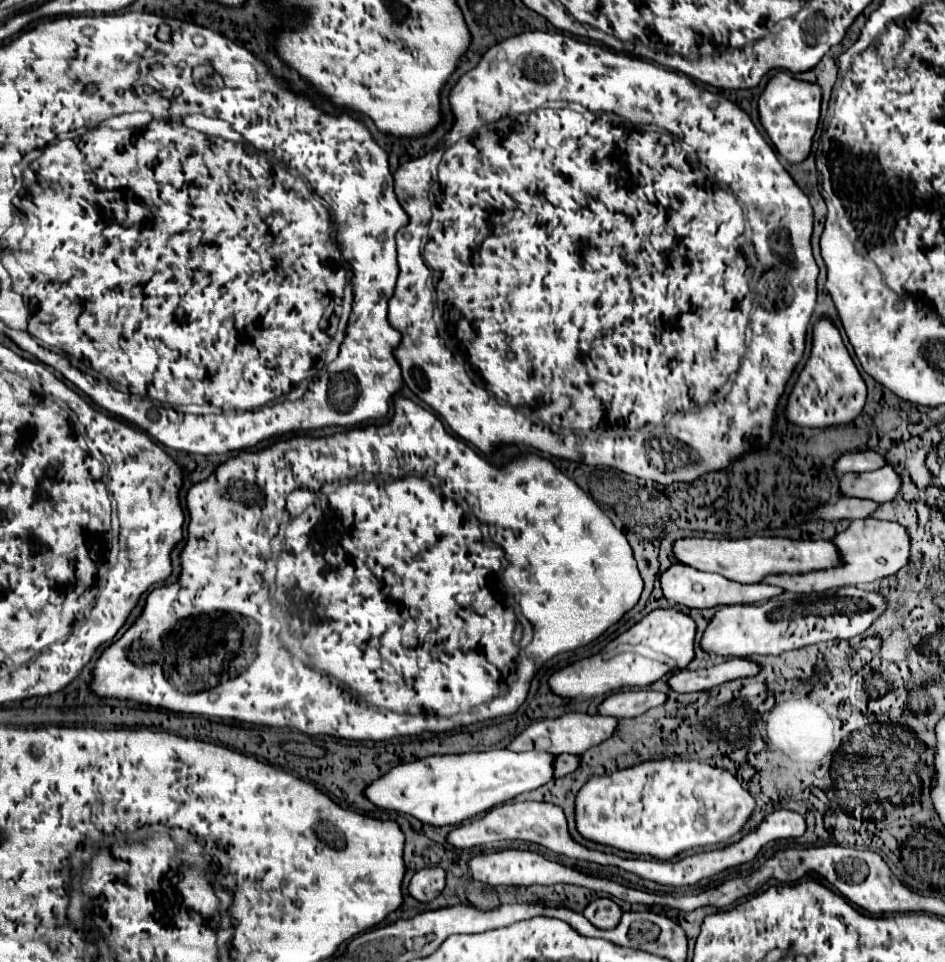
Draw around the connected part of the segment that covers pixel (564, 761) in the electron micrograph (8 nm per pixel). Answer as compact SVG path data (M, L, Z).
M556 755L556 759L554 759L554 777L560 779L560 777L576 771L578 761L580 761L580 757L574 757L574 755Z

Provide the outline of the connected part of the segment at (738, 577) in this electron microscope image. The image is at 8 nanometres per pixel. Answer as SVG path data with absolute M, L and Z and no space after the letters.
M684 537L674 541L672 553L682 565L718 573L738 583L760 583L768 573L808 573L840 563L838 549L830 541L796 541L788 537L744 537L734 541Z

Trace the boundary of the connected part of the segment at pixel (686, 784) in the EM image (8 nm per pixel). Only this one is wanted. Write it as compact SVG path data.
M644 761L612 775L592 777L576 795L576 831L598 845L614 847L636 857L646 855L658 861L672 861L684 851L696 847L708 847L722 843L744 829L756 809L756 802L750 792L738 779L722 769L700 761Z

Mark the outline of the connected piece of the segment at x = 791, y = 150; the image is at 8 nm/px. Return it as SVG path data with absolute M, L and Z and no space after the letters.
M778 71L774 79L768 81L764 93L758 101L760 121L768 131L774 147L790 163L800 163L808 157L812 147L812 137L816 133L820 117L820 87L794 79L790 73Z

